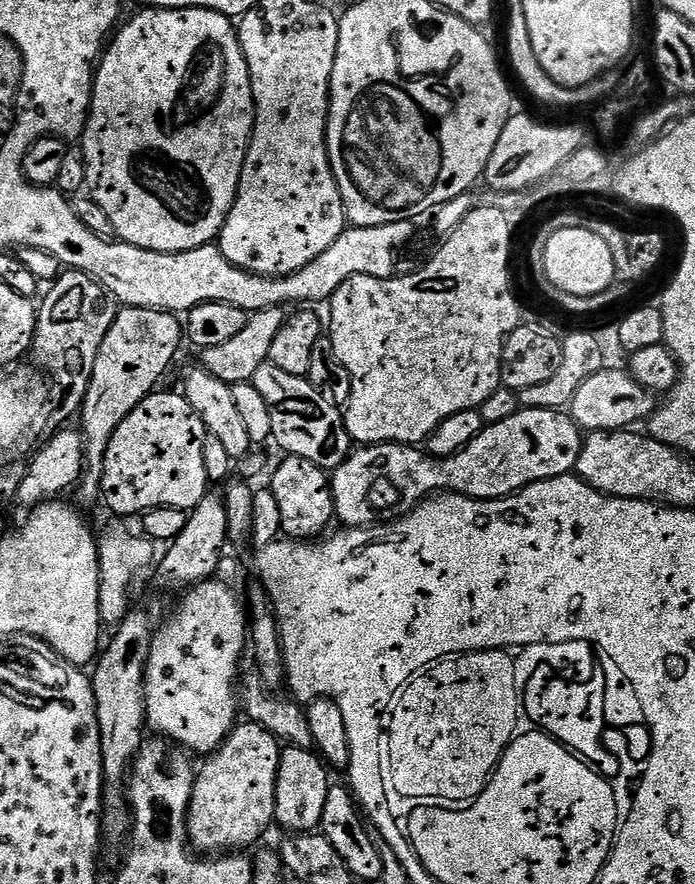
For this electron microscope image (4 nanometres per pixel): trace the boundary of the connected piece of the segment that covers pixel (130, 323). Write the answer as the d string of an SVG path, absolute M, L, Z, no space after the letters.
M121 307L114 318L114 326L106 330L106 338L102 338L102 346L98 350L98 358L94 358L94 374L90 378L90 386L86 390L84 404L78 413L79 429L84 437L84 462L86 471L79 485L78 493L84 500L92 500L101 495L100 479L104 473L104 459L110 438L114 438L114 430L122 426L122 422L143 402L148 395L157 391L160 379L168 372L172 359L180 352L180 340L185 339L186 332L182 320L175 312L163 312L153 308Z

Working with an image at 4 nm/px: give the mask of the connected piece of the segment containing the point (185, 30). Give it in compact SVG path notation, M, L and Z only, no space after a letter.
M145 7L143 11L111 37L94 73L92 108L88 111L88 125L84 128L82 137L88 175L86 188L92 200L98 202L102 210L106 210L116 236L123 243L155 252L185 252L200 248L203 244L213 243L224 229L232 203L236 200L242 166L248 153L248 142L252 138L252 127L256 121L256 103L252 93L250 70L246 66L246 58L240 45L240 33L233 17L224 16L221 12L209 8Z

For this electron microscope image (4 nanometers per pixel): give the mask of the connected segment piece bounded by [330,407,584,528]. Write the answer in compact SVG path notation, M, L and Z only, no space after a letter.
M521 407L519 412L510 414L510 418L505 418L503 422L497 424L489 424L479 432L472 441L458 454L453 456L445 456L437 458L429 456L427 451L421 450L416 446L406 444L369 444L360 446L355 449L339 466L331 473L332 493L334 494L334 502L336 503L336 520L341 525L348 528L370 528L377 524L387 524L393 520L399 520L400 517L408 515L416 509L416 505L421 500L427 500L433 494L443 493L445 490L456 492L459 496L468 496L472 500L501 500L504 496L515 496L517 492L523 490L526 486L530 486L539 480L549 480L555 476L567 476L573 471L578 462L578 454L584 445L584 436L582 429L572 421L571 415L567 411L557 410L555 408L526 408Z

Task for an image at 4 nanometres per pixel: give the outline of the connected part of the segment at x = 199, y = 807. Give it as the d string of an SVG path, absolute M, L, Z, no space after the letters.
M240 722L232 729L228 737L225 738L223 744L207 757L208 760L204 765L199 765L196 781L194 782L194 790L190 798L190 806L188 807L188 843L197 853L200 854L232 854L237 850L248 850L251 844L256 844L264 836L264 831L268 827L273 827L276 818L276 787L278 786L278 766L280 765L280 753L282 751L281 741L277 740L272 732L268 732L261 724L251 722Z

